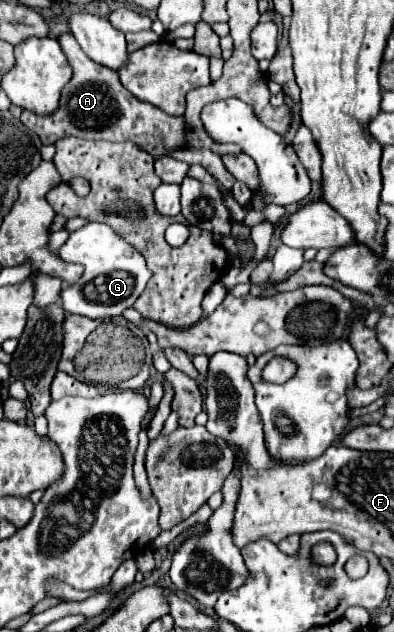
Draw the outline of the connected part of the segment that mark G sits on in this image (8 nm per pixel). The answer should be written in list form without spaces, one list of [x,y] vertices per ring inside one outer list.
[[[88,222],[80,230],[72,232],[66,244],[58,250],[58,256],[64,262],[84,266],[82,278],[74,286],[62,290],[62,308],[70,314],[80,314],[92,320],[102,316],[120,316],[138,300],[146,288],[146,282],[152,278],[152,270],[148,270],[142,252],[128,244],[108,224],[100,222]]]

